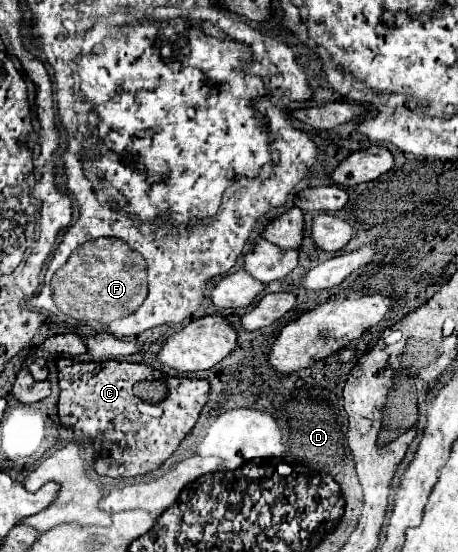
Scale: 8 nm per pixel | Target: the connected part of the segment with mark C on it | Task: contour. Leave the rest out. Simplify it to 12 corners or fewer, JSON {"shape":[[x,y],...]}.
{"shape":[[58,361],[58,415],[94,439],[96,471],[158,469],[192,433],[210,383],[134,393],[142,363]]}

